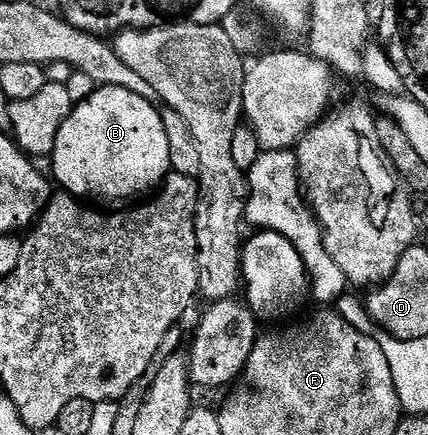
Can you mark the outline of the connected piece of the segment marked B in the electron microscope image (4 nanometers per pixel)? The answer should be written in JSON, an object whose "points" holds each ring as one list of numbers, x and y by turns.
{"points":[[98,87,83,103,81,100,75,106,64,125,60,125,52,156,54,175,61,190,79,201,130,199,133,195,145,196,161,184,171,172,168,137,164,134,161,110,154,108,146,98,145,94,137,95,123,87]]}

